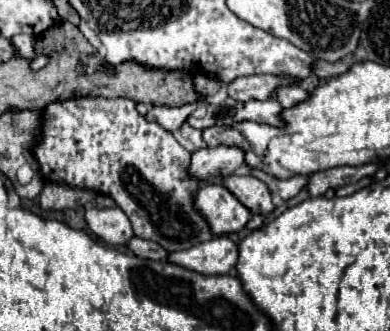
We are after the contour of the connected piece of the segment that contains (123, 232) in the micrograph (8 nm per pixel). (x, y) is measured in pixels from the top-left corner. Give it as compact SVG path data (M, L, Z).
M95 207L85 209L85 221L89 229L109 245L125 245L133 237L131 223L119 207Z

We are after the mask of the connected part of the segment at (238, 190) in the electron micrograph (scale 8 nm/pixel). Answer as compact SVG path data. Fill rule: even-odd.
M227 175L221 177L221 183L253 213L269 215L273 211L273 201L267 185L253 177L239 177L239 175Z

